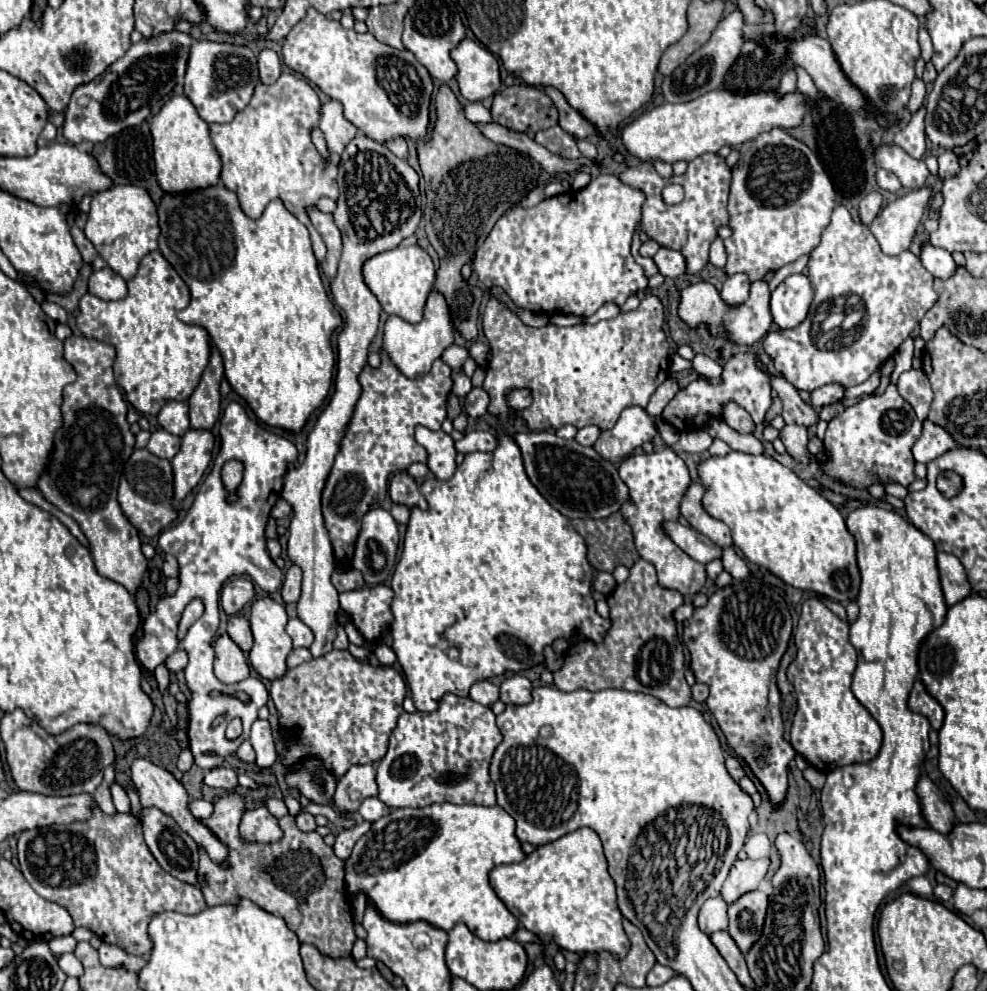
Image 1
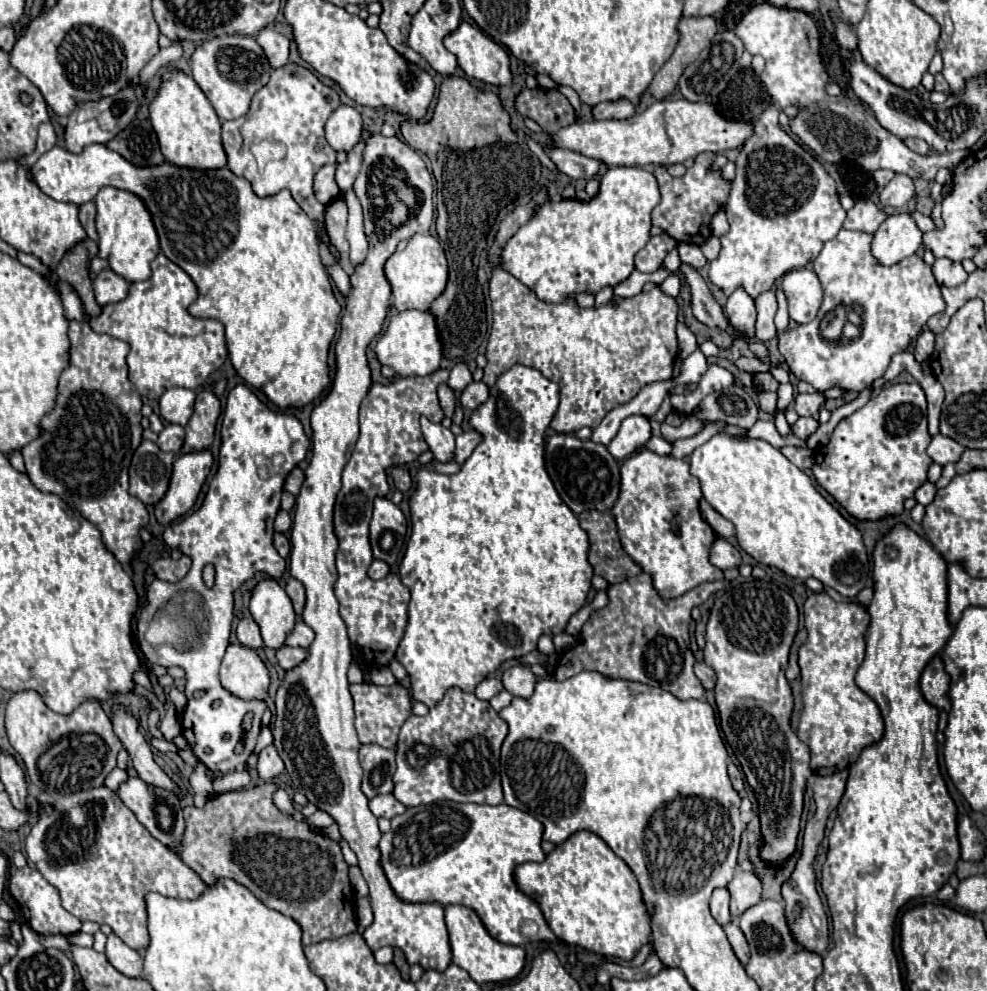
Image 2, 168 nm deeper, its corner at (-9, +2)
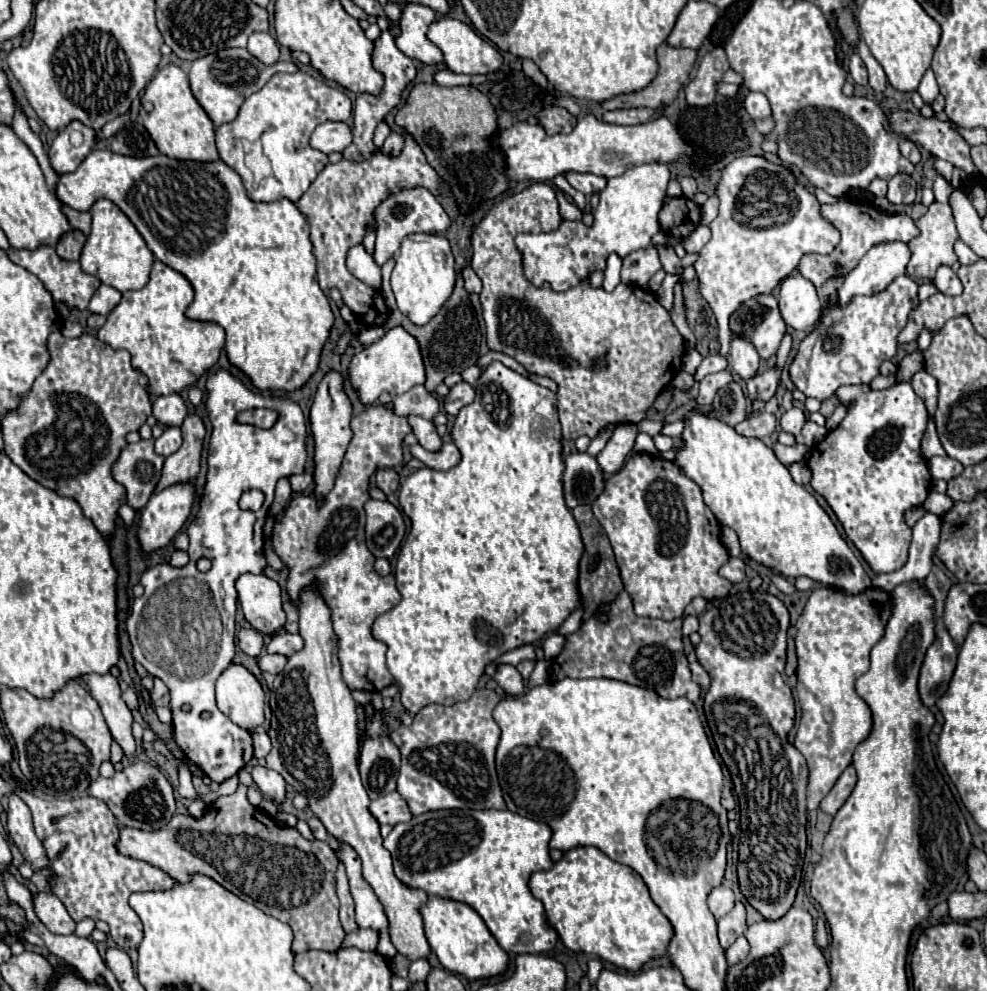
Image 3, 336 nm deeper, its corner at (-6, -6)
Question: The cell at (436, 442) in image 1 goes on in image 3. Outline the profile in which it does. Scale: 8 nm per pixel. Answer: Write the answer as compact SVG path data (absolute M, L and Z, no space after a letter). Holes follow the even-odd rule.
M410 416L408 422L422 448L426 448L430 452L438 452L442 448L442 438L438 436L436 426L430 420L424 420L422 416Z

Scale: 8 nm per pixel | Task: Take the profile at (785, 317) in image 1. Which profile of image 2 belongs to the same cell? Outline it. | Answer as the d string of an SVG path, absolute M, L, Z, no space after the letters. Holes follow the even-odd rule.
M797 268L785 274L781 290L789 302L789 316L797 324L807 324L817 316L823 300L823 290L817 274L811 268Z

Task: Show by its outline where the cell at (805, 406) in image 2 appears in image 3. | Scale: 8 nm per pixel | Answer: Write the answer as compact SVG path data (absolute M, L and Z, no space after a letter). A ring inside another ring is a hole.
M790 408L782 418L780 418L780 426L782 426L782 430L786 430L786 432L790 432L790 434L800 434L800 430L802 430L802 426L806 424L806 414L804 414L804 410L800 410L800 408Z

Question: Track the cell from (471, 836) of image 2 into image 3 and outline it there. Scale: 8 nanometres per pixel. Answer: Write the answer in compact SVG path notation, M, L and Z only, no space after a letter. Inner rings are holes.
M432 810L412 818L410 822L396 824L384 840L384 848L392 854L394 874L402 884L424 890L428 896L440 896L468 904L482 916L492 936L506 952L540 954L554 948L558 934L548 924L542 902L532 896L528 878L538 870L552 868L552 860L548 856L548 840L550 828L546 824L528 820L510 810ZM522 932L532 934L532 940L528 944L520 944L518 936Z

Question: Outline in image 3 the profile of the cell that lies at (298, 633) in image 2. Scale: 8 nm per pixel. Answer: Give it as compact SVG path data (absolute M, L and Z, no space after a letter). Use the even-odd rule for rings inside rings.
M282 630L272 636L272 642L268 644L266 652L268 654L282 654L282 656L290 658L292 654L296 654L302 648L304 648L304 638L300 634L290 634L290 632Z

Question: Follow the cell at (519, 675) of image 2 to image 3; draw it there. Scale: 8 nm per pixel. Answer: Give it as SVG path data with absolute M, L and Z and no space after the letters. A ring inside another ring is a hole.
M500 664L498 672L494 674L494 680L498 682L498 686L504 690L506 696L522 696L526 686L524 686L524 678L520 676L520 672L510 666L510 664Z

